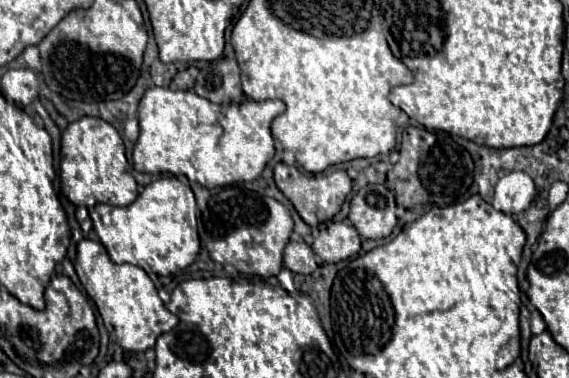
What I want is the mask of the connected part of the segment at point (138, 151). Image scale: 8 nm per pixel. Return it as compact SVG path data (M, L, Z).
M149 87L139 103L139 139L133 147L133 167L152 175L184 175L204 187L225 187L239 181L255 181L267 161L275 155L271 121L285 111L281 101L245 99L233 107L215 105L193 91L173 91L169 87Z

